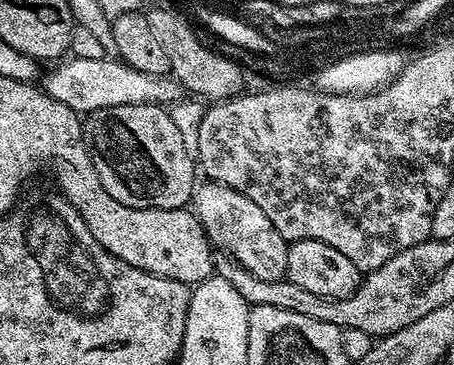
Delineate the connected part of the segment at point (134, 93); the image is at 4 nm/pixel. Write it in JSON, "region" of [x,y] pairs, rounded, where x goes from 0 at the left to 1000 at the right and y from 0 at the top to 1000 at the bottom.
{"region":[[[152,156],[119,184],[126,186],[108,208],[97,208],[95,247],[121,266],[121,277],[139,277],[139,288],[172,310],[216,304],[253,288],[379,288],[399,279],[403,268],[403,241],[379,203],[306,200],[306,189],[289,189],[264,159],[233,156],[218,167],[192,167]]]}

